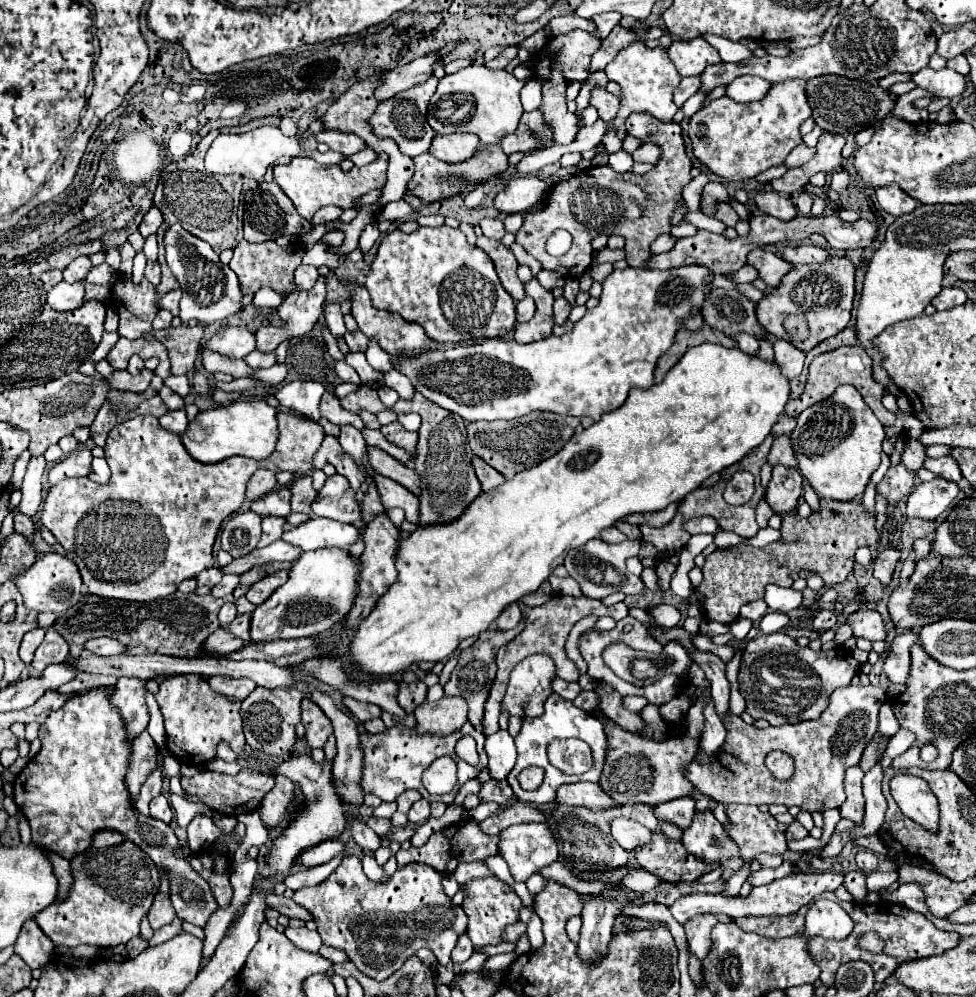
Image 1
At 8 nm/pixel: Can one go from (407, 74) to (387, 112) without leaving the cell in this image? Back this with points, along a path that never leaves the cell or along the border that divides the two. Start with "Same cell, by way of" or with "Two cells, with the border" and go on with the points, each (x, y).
Two cells, with the border (379, 104), (382, 104), (382, 101), (390, 100), (390, 97), (394, 97), (396, 93), (407, 91), (426, 81)

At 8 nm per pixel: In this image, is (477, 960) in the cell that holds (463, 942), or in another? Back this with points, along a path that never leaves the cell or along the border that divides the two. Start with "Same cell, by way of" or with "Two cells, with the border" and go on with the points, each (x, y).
Two cells, with the border (458, 968), (462, 963), (468, 961), (468, 959), (470, 959), (470, 957), (475, 953)

